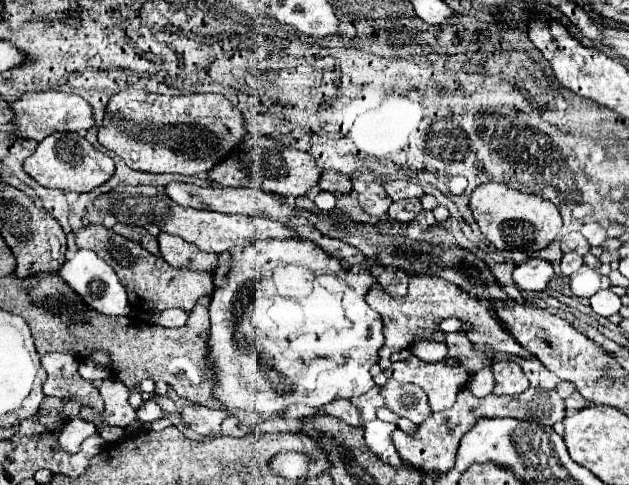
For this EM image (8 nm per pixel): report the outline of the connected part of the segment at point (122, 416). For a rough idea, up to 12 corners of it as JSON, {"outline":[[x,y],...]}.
{"outline":[[109,377],[101,381],[101,421],[121,429],[137,421],[129,389]]}

